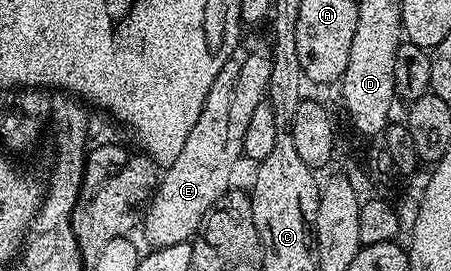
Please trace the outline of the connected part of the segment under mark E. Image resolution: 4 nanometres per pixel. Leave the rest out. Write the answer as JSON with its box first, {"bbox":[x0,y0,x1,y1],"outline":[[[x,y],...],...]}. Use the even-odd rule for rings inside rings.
{"bbox":[141,37,271,247],"outline":[[[244,37],[231,53],[231,58],[225,60],[221,72],[217,72],[217,80],[213,80],[213,88],[209,88],[209,96],[205,96],[205,104],[201,108],[201,116],[197,116],[197,124],[193,124],[193,132],[189,132],[189,137],[179,143],[178,152],[166,163],[167,171],[162,171],[159,184],[149,199],[141,230],[143,226],[152,247],[191,242],[198,235],[199,227],[203,225],[203,218],[209,212],[209,208],[213,208],[213,204],[221,200],[226,190],[232,189],[231,173],[235,170],[235,161],[240,161],[243,153],[245,128],[257,109],[257,104],[265,100],[270,71],[271,43],[266,37]]]}

